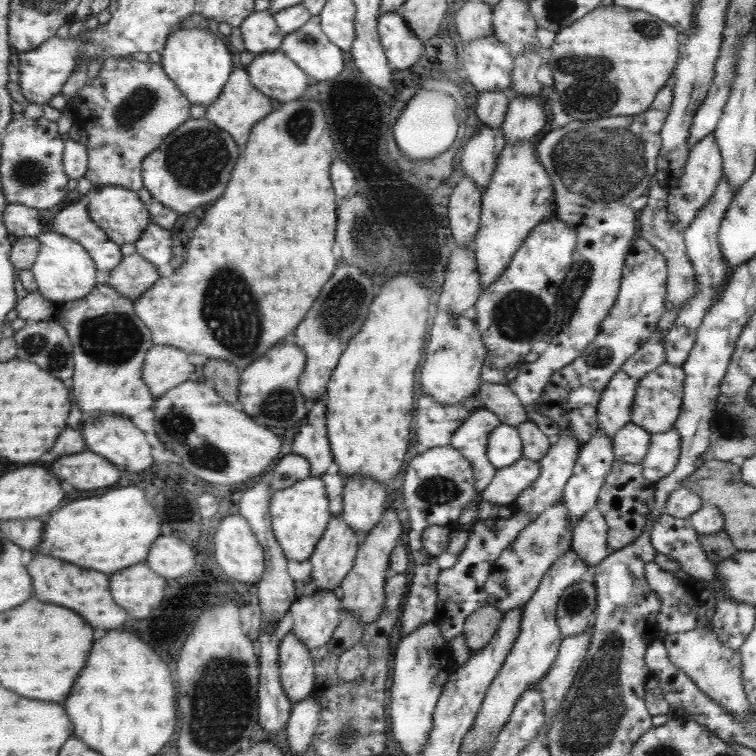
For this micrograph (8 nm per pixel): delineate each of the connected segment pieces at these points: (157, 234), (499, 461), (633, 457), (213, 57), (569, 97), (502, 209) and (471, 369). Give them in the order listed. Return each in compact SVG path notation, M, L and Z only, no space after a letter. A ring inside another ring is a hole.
M150 222L140 239L135 242L136 252L150 260L154 268L166 266L172 258L172 238L169 230Z
M500 423L488 435L488 460L497 468L514 464L523 456L523 444L515 426Z
M630 422L614 433L612 448L618 462L642 464L649 448L651 434Z
M183 28L171 32L168 36L164 50L161 52L160 64L164 74L176 84L192 105L206 107L217 100L229 80L230 72L234 68L232 52L228 44L208 28Z
M612 4L612 6L598 6L592 12L587 12L576 22L557 31L554 43L552 43L552 48L550 49L548 66L550 66L550 72L552 72L553 88L556 94L559 95L560 105L573 121L589 122L610 116L628 116L631 118L633 115L638 115L648 110L656 99L657 93L665 88L668 79L673 75L676 68L677 61L681 55L681 49L682 39L680 33L662 19L658 19L648 14L648 12L622 8L622 6L614 6Z
M507 142L496 160L488 189L482 193L480 227L473 240L482 291L502 275L526 236L538 224L556 216L552 180L537 158L534 144Z
M438 312L430 328L430 338L426 341L426 358L420 370L420 386L434 401L442 404L462 403L462 399L477 394L482 383L481 367L486 355L487 348L470 313L457 315Z

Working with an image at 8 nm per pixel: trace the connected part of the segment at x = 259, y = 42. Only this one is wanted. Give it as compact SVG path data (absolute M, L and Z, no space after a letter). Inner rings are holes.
M268 10L254 11L244 19L240 30L246 50L256 55L279 49L285 35Z

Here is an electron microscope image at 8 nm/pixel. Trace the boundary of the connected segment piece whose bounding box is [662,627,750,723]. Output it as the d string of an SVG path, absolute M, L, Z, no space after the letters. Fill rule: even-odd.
M708 627L688 632L666 633L662 640L672 664L684 671L694 684L724 708L725 712L740 717L744 723L750 706L742 682L740 650L732 650L720 644L717 635Z

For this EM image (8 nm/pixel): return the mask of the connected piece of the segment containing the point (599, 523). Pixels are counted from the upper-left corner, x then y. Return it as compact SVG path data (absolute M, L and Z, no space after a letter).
M592 507L576 521L571 548L590 566L598 565L608 556L607 522L598 507Z

